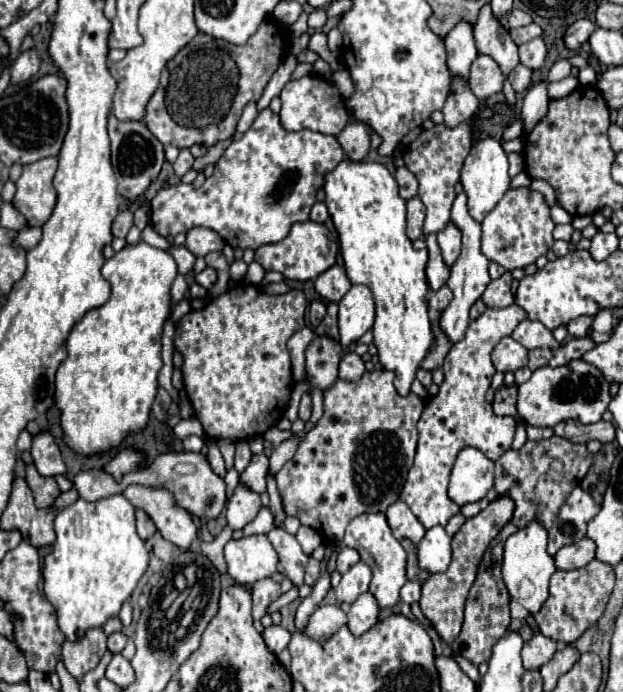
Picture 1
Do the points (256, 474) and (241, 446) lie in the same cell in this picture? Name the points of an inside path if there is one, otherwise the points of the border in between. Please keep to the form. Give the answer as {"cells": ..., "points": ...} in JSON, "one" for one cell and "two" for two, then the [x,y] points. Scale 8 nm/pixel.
{"cells":"two","points":[[240,474],[242,474],[246,470],[246,467],[250,464],[253,454]]}

